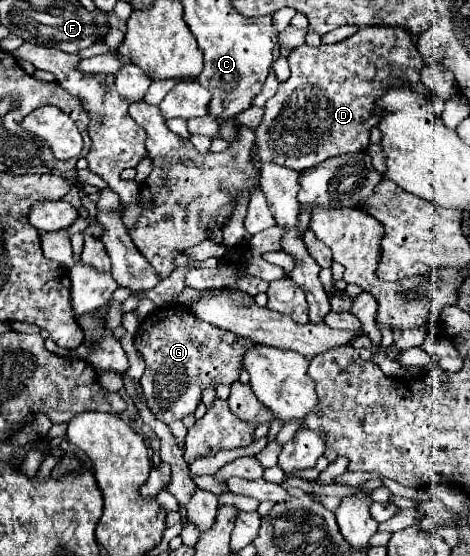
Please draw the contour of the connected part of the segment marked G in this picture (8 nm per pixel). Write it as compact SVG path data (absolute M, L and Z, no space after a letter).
M179 305L157 307L151 317L141 321L135 333L135 349L147 363L147 369L141 377L141 389L147 407L157 419L169 425L179 445L183 445L187 433L181 419L197 409L207 387L215 389L221 383L231 385L239 379L243 357L251 347L255 347L251 339L207 325L205 321L191 317L191 313L183 313Z

